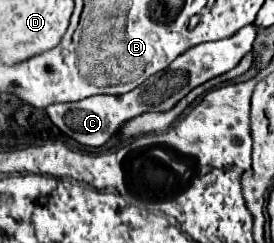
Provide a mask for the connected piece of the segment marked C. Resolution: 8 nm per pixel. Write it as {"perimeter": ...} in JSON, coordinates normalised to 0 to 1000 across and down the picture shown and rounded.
{"perimeter":[[[891,107],[876,115],[876,132],[861,132],[861,148],[818,156],[803,173],[774,173],[774,181],[730,181],[730,198],[693,198],[686,214],[672,214],[672,230],[650,230],[599,296],[577,296],[562,313],[547,313],[526,346],[511,346],[511,362],[489,362],[482,379],[453,387],[453,395],[328,395],[285,420],[248,420],[248,428],[190,428],[168,444],[182,494],[263,576],[307,593],[307,601],[336,601],[358,609],[372,593],[387,593],[409,551],[467,494],[526,469],[526,461],[599,461],[613,444],[635,444],[701,362],[759,337],[781,313],[803,313],[832,288],[847,288],[883,230],[898,230],[920,206],[920,173],[934,156],[934,115]]]}

